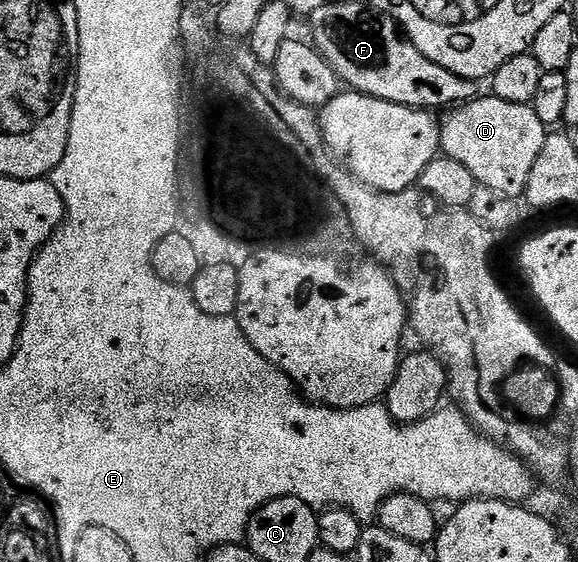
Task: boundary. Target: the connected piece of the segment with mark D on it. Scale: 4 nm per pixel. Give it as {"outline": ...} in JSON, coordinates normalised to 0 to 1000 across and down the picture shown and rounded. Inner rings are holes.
{"outline":[[[825,171],[784,194],[761,228],[766,279],[792,285],[822,313],[829,329],[893,356],[912,340],[924,292],[948,247],[950,233],[931,214],[919,185],[875,185],[849,171]]]}

